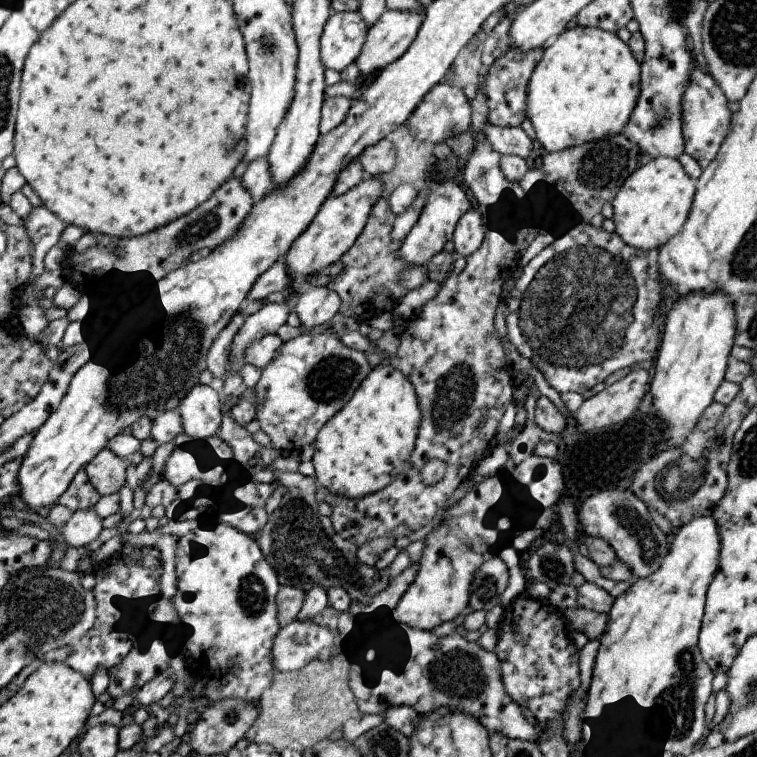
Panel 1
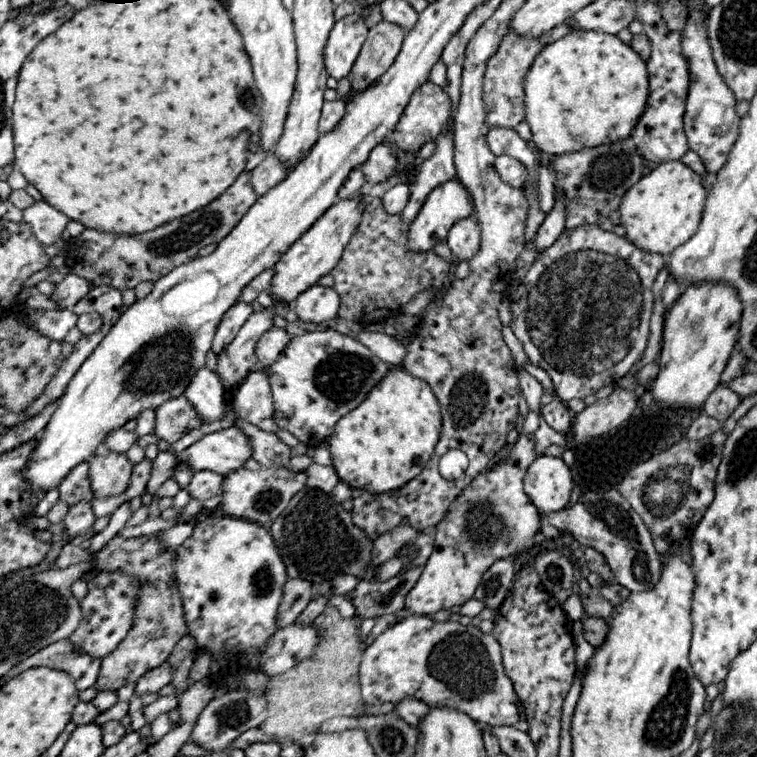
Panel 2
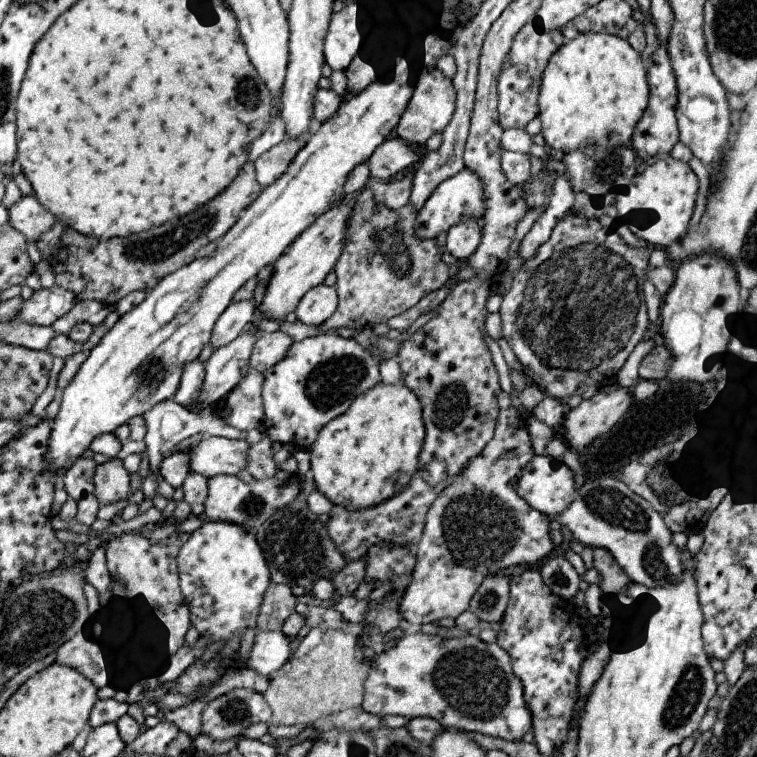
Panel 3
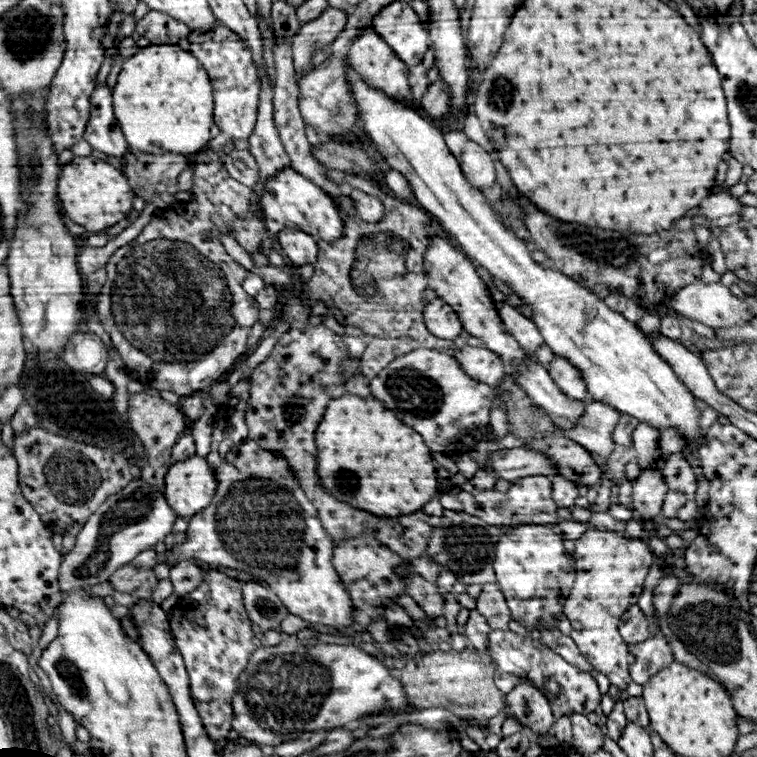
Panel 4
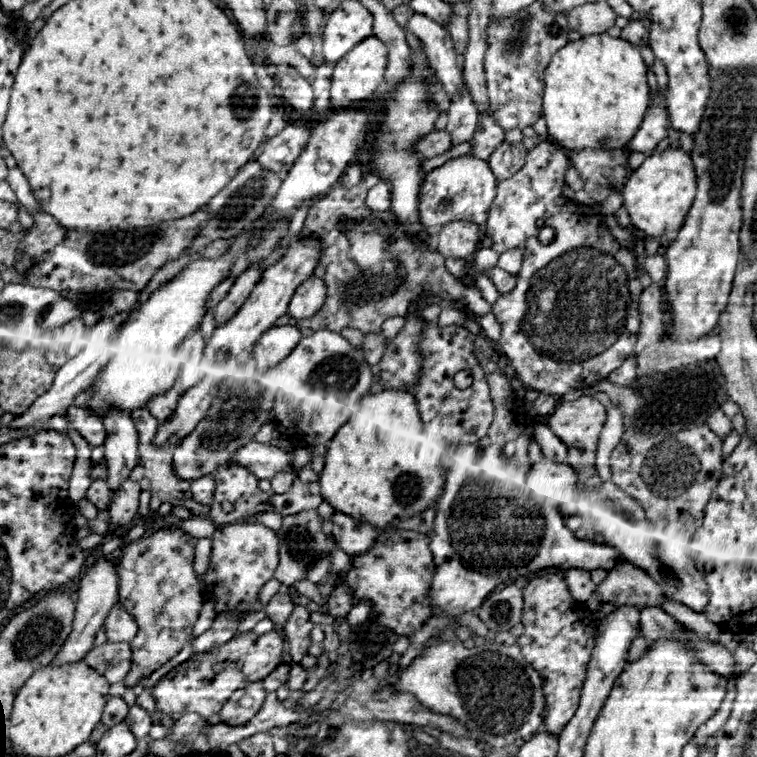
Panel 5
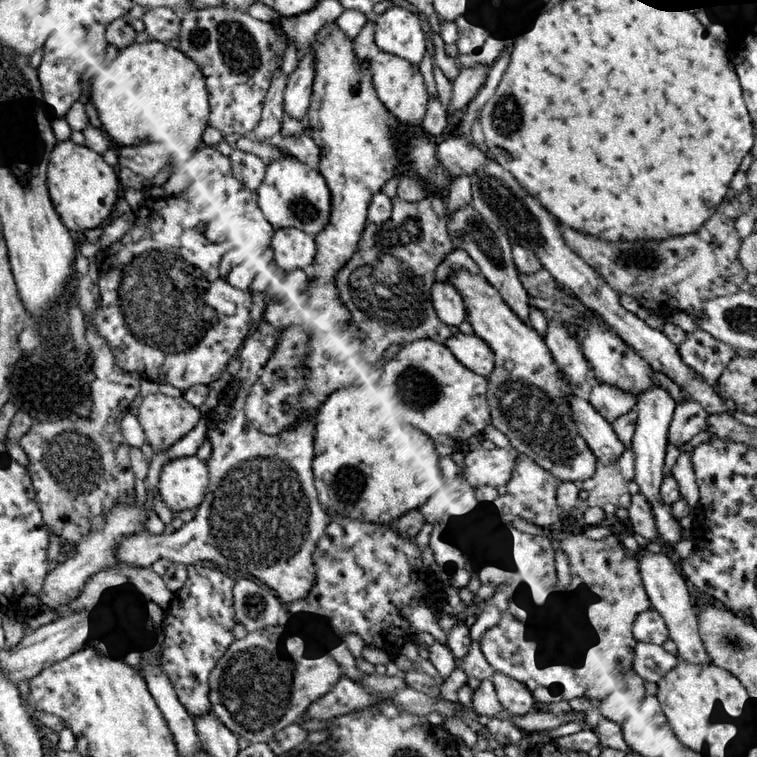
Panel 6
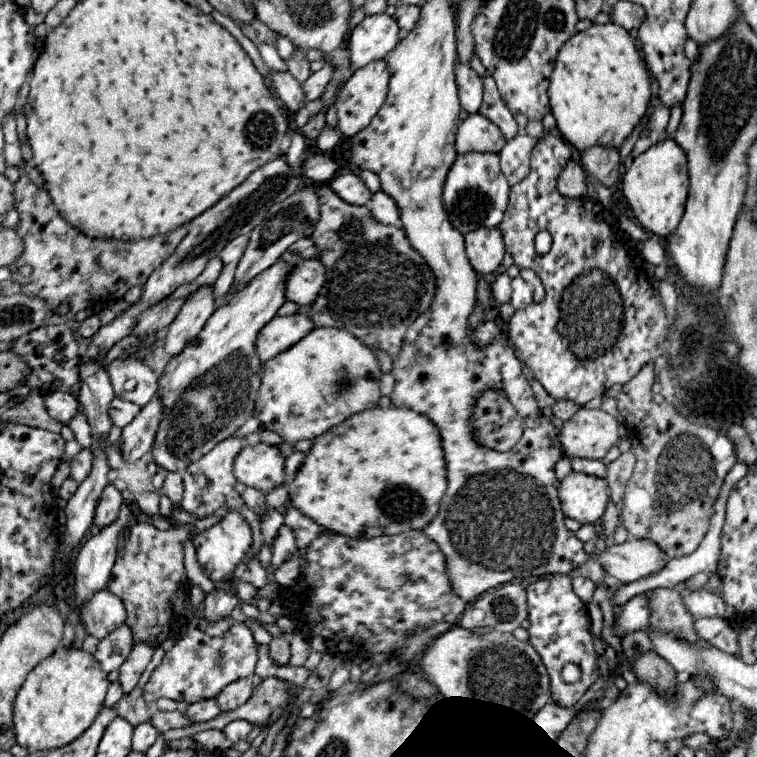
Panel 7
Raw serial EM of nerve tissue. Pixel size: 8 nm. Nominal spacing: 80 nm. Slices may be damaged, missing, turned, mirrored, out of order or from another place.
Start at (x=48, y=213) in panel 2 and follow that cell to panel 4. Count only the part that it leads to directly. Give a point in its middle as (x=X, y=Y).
(x=724, y=210)

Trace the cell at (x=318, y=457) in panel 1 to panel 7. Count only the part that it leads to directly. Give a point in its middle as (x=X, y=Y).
(x=373, y=483)

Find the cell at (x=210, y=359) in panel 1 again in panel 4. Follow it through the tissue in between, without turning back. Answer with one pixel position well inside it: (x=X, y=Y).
(x=525, y=332)

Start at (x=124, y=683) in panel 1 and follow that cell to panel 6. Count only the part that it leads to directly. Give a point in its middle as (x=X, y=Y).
(x=606, y=594)

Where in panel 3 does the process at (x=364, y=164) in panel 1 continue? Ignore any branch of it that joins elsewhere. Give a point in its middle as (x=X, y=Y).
(x=393, y=156)

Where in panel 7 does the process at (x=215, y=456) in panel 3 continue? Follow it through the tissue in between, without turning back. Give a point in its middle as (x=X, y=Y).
(x=262, y=467)

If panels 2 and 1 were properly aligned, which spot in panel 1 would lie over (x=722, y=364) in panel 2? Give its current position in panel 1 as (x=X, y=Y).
(x=725, y=353)

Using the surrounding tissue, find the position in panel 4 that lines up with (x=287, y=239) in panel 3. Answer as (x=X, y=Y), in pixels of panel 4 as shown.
(x=471, y=254)

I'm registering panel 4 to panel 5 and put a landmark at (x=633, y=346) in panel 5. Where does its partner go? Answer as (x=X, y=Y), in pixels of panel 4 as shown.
(x=106, y=338)

